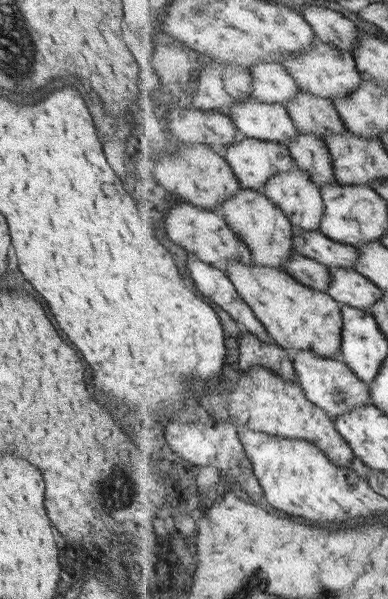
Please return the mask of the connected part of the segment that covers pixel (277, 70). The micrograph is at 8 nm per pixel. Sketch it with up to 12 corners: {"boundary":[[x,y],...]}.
{"boundary":[[283,63],[252,66],[253,96],[287,105],[301,86]]}

